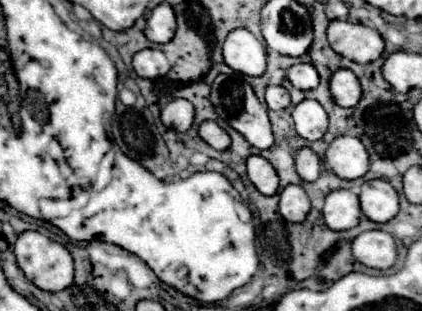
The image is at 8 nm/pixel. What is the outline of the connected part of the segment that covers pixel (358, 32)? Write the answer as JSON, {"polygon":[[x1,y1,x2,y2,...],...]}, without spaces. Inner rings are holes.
{"polygon":[[331,21,327,29,329,45,335,53,355,61,355,63,371,63,383,55,385,43,381,35,365,27,361,23,349,21]]}

